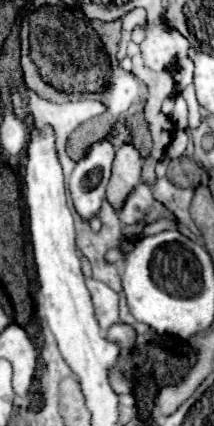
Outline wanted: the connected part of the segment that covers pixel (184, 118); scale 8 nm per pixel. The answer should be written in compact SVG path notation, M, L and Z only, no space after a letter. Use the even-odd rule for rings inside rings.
M181 94L175 96L174 117L172 117L172 121L177 129L186 129L188 127L187 104Z

